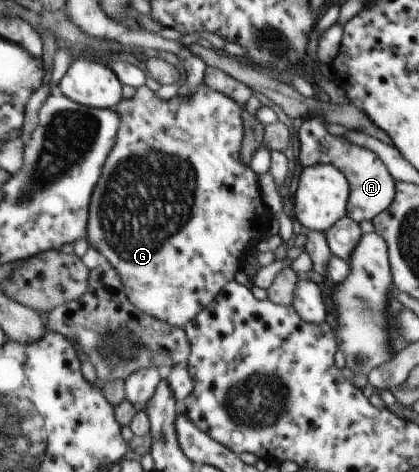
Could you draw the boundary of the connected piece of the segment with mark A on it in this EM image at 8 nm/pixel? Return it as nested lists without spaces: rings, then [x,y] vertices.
[[[306,117],[298,131],[298,159],[300,165],[314,166],[334,164],[347,178],[350,185],[350,198],[347,202],[347,216],[357,224],[371,221],[391,205],[395,197],[395,181],[384,164],[367,149],[348,143],[342,136],[328,133],[326,121],[321,117]]]

